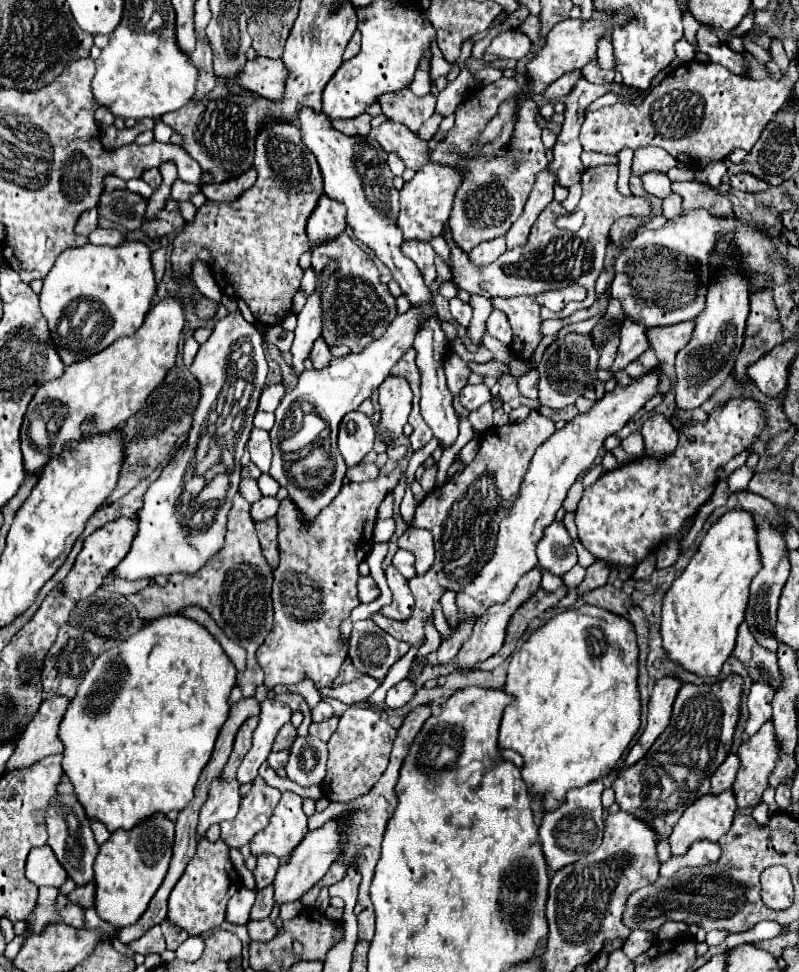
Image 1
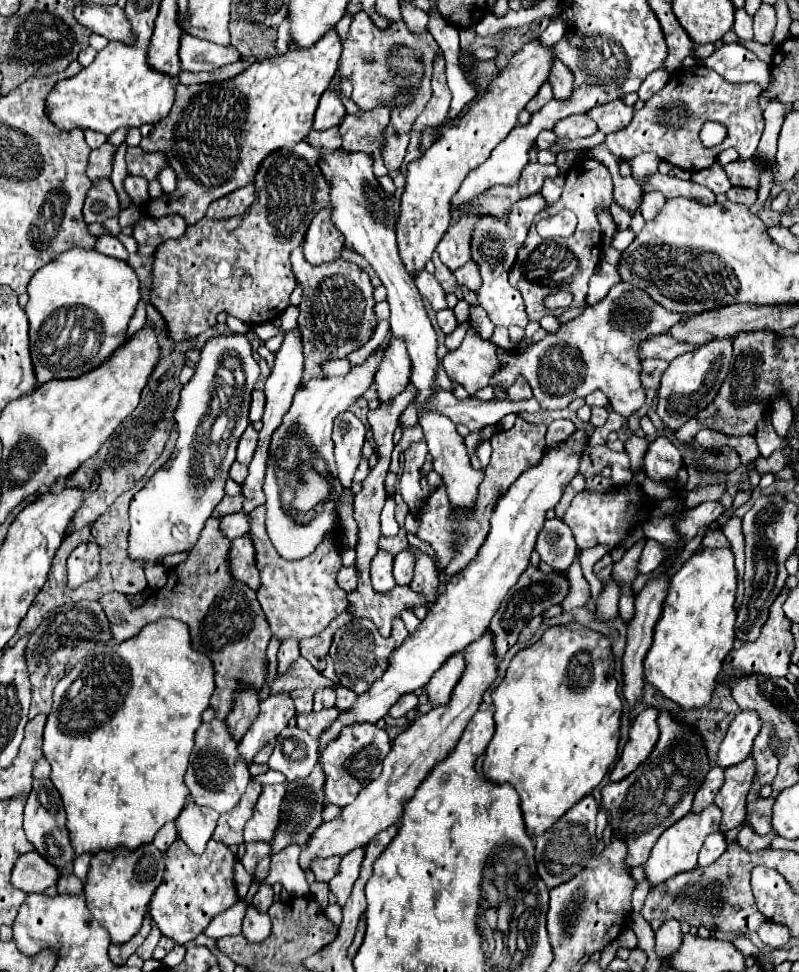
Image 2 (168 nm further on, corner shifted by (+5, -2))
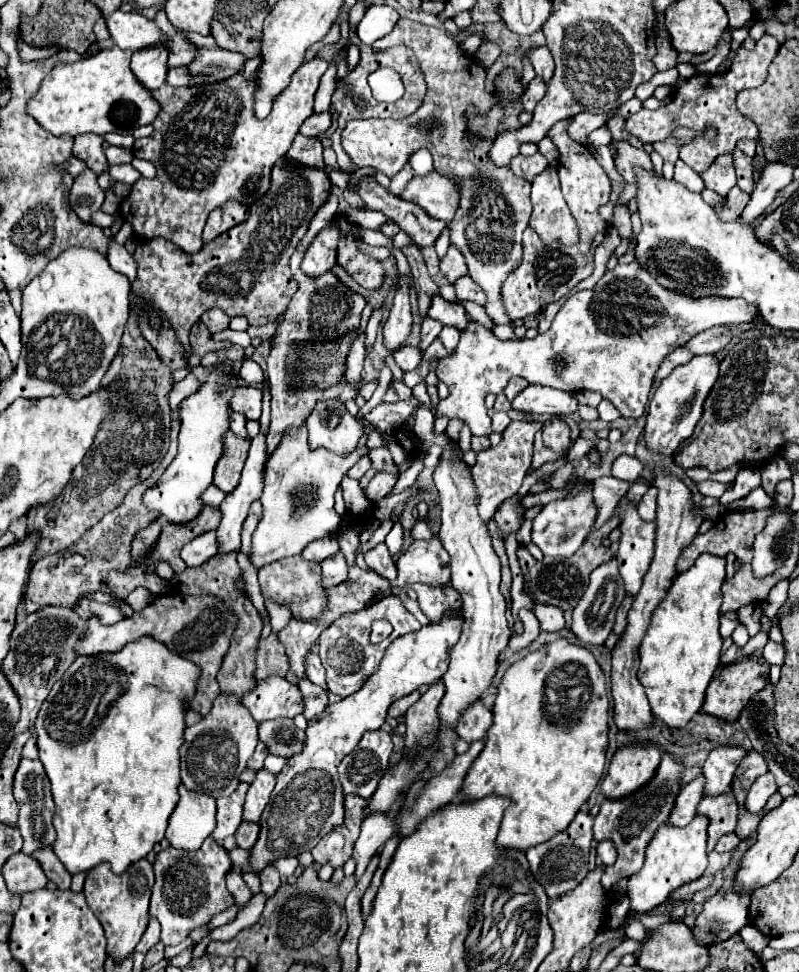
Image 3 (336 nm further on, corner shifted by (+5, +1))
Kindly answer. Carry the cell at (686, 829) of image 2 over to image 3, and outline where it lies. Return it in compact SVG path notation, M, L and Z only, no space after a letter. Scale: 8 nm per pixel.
M698 816L684 828L660 826L660 830L656 832L656 838L652 838L646 850L646 860L642 870L628 880L626 894L630 898L632 912L638 912L638 914L650 912L652 908L660 906L676 888L690 884L704 874L708 866L708 854L704 850L706 826L708 822L704 822L704 818L698 818Z

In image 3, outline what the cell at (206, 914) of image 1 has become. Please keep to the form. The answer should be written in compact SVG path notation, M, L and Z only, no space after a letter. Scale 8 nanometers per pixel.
M206 838L198 852L168 848L158 852L154 860L156 884L152 888L150 898L150 916L154 916L162 926L162 944L176 946L188 932L200 928L210 922L210 918L230 906L234 906L232 894L228 894L224 886L224 874L232 864L228 852L214 842L214 838Z

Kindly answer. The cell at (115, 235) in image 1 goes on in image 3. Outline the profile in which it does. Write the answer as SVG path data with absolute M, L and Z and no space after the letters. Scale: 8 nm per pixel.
M110 240L110 250L108 250L108 256L106 258L108 258L110 266L116 272L128 276L130 282L136 278L136 262L134 262L132 254L124 246L118 246L114 240Z

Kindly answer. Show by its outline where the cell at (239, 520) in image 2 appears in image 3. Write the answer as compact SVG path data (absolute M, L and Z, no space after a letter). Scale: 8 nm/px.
M208 532L208 534L202 534L200 538L194 538L192 542L188 542L188 546L182 548L180 558L186 562L186 566L196 568L196 566L202 566L204 562L208 562L214 554L216 554L216 534Z

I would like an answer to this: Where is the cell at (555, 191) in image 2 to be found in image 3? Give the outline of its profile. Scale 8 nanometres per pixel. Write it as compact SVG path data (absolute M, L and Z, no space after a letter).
M548 166L532 180L532 214L528 226L536 230L544 244L560 242L564 246L578 244L578 226L570 208L560 194L558 170Z

